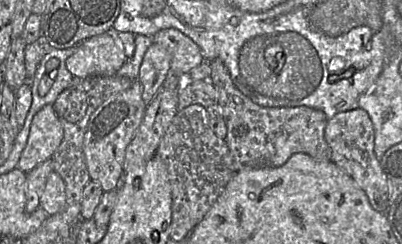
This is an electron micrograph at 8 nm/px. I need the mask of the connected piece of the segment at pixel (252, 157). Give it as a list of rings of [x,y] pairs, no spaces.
[[[220,59],[210,62],[209,80],[218,91],[216,104],[227,125],[225,142],[237,170],[280,167],[295,153],[304,153],[320,161],[330,161],[331,151],[325,140],[328,118],[318,109],[306,106],[263,107],[245,96],[233,83]]]

